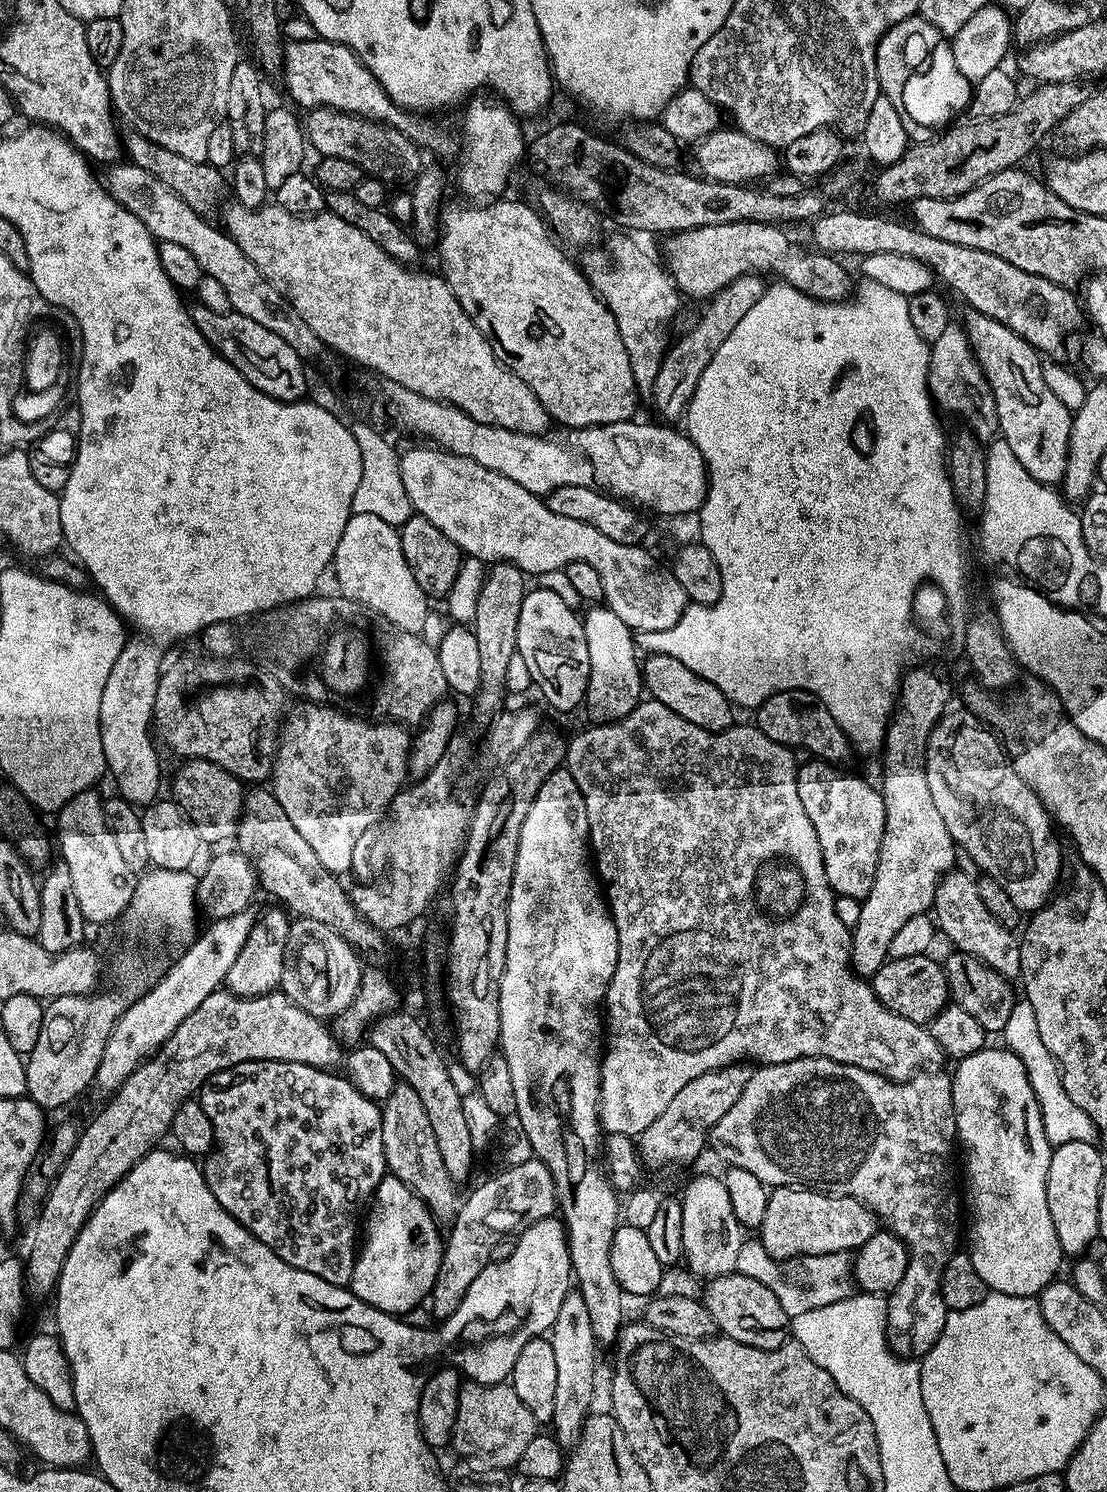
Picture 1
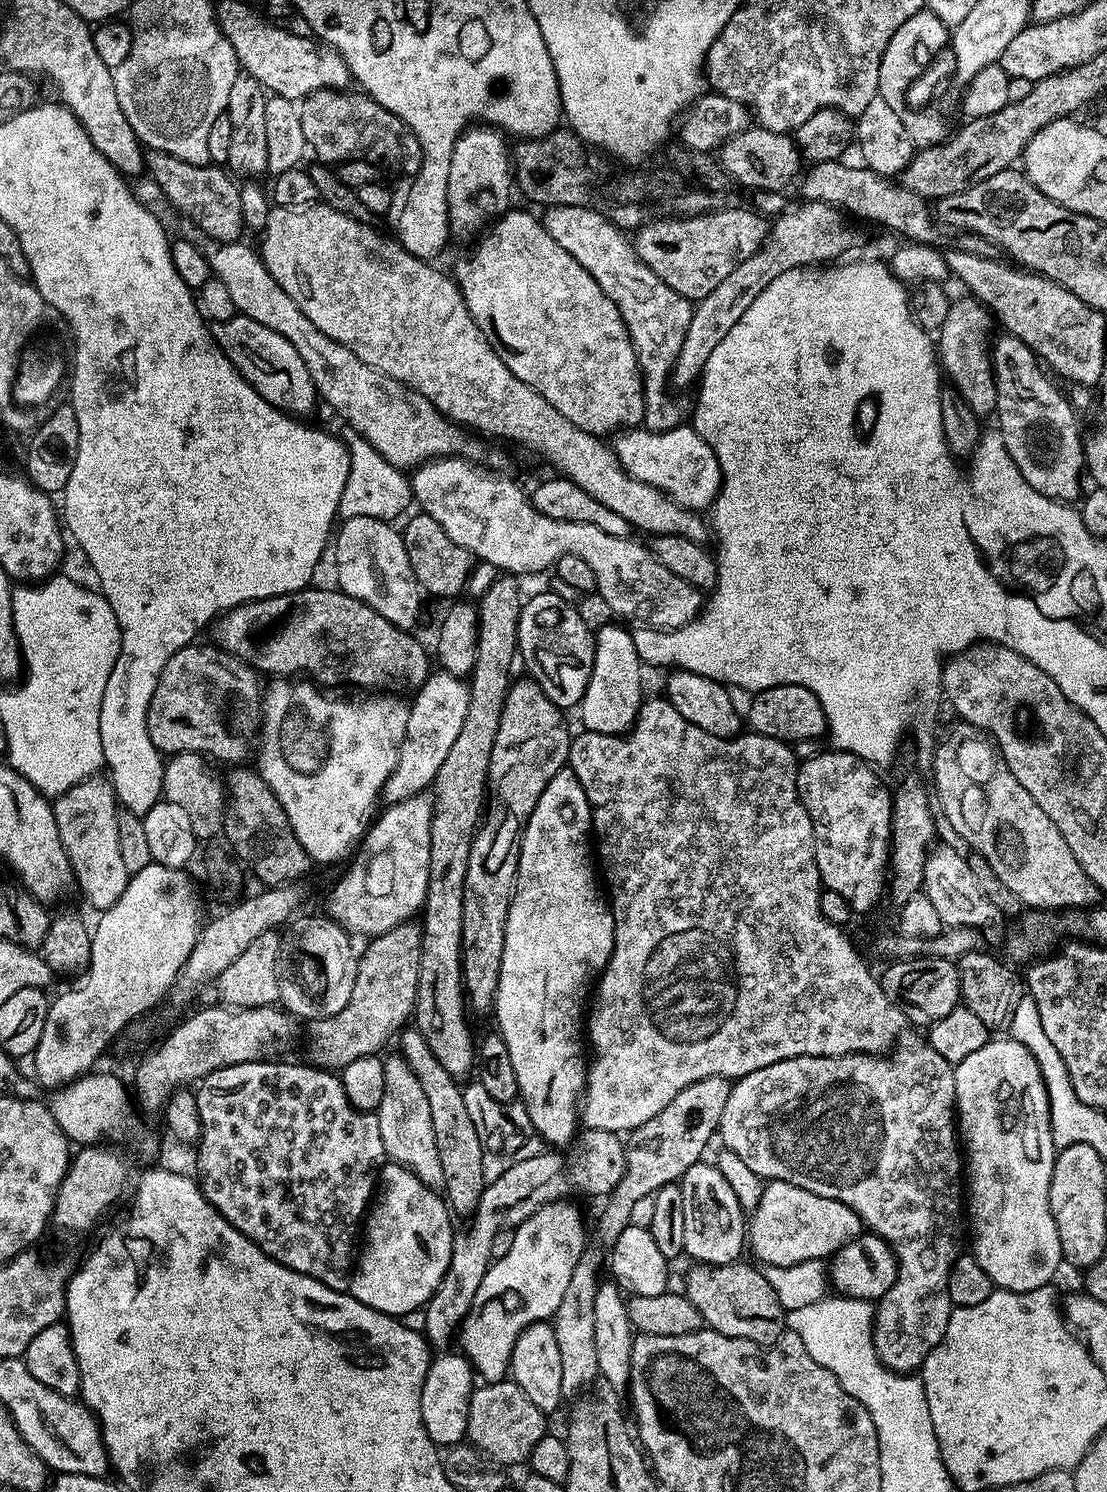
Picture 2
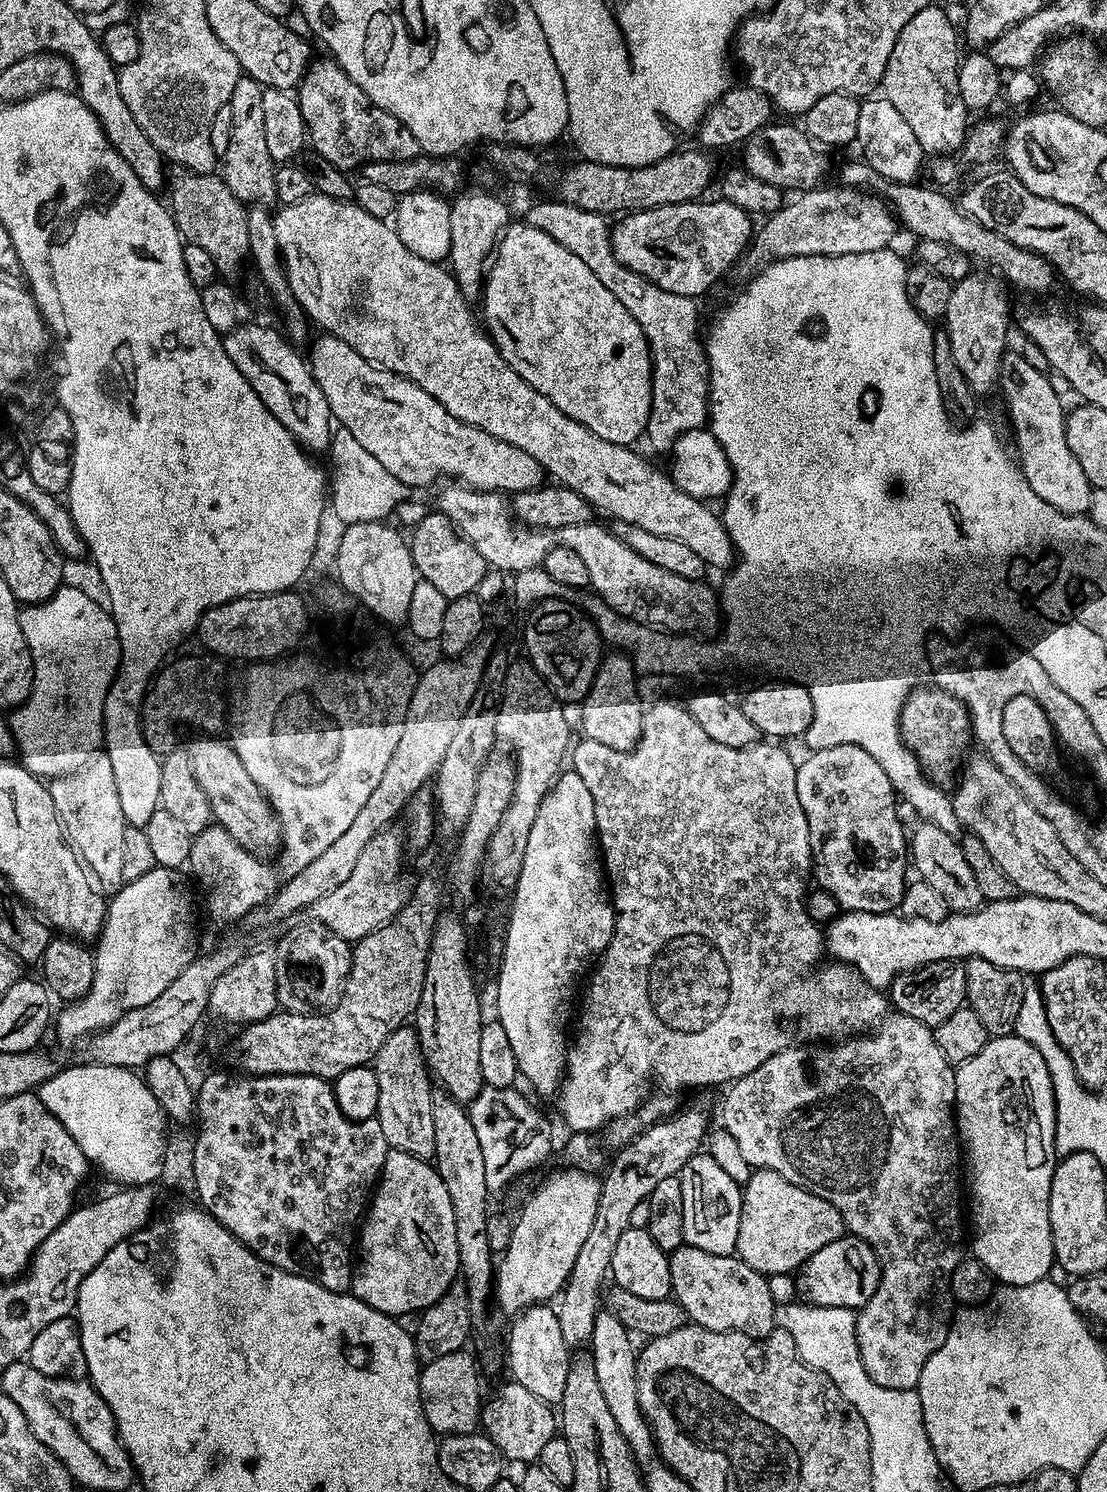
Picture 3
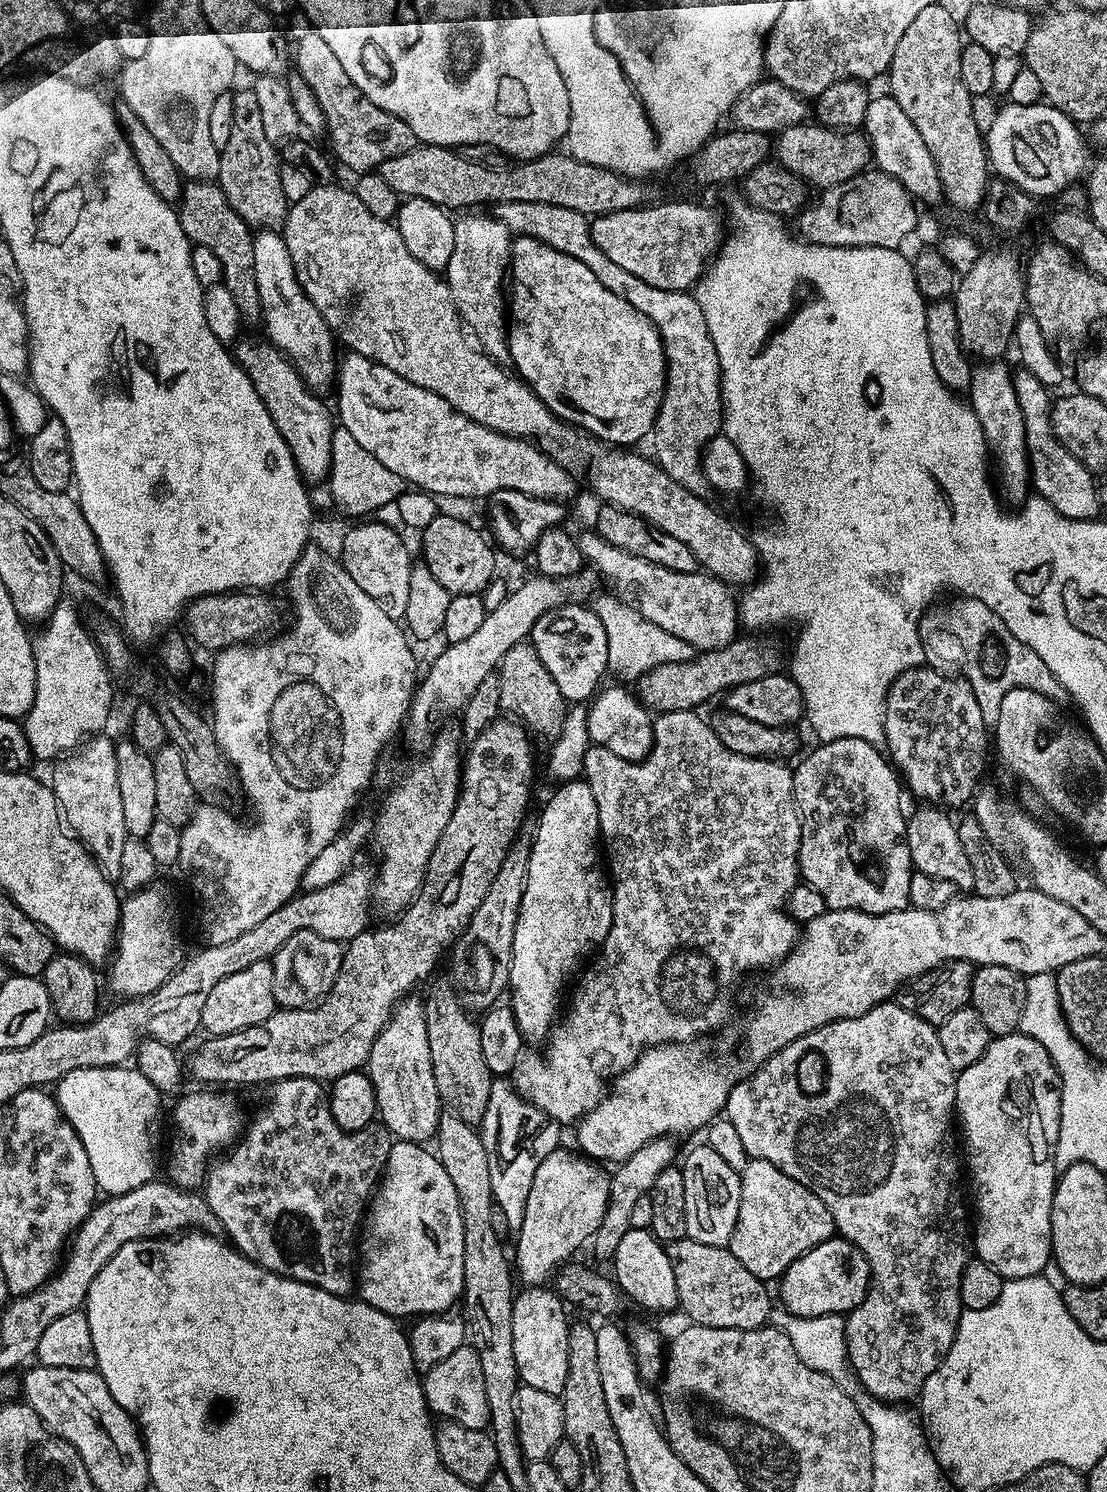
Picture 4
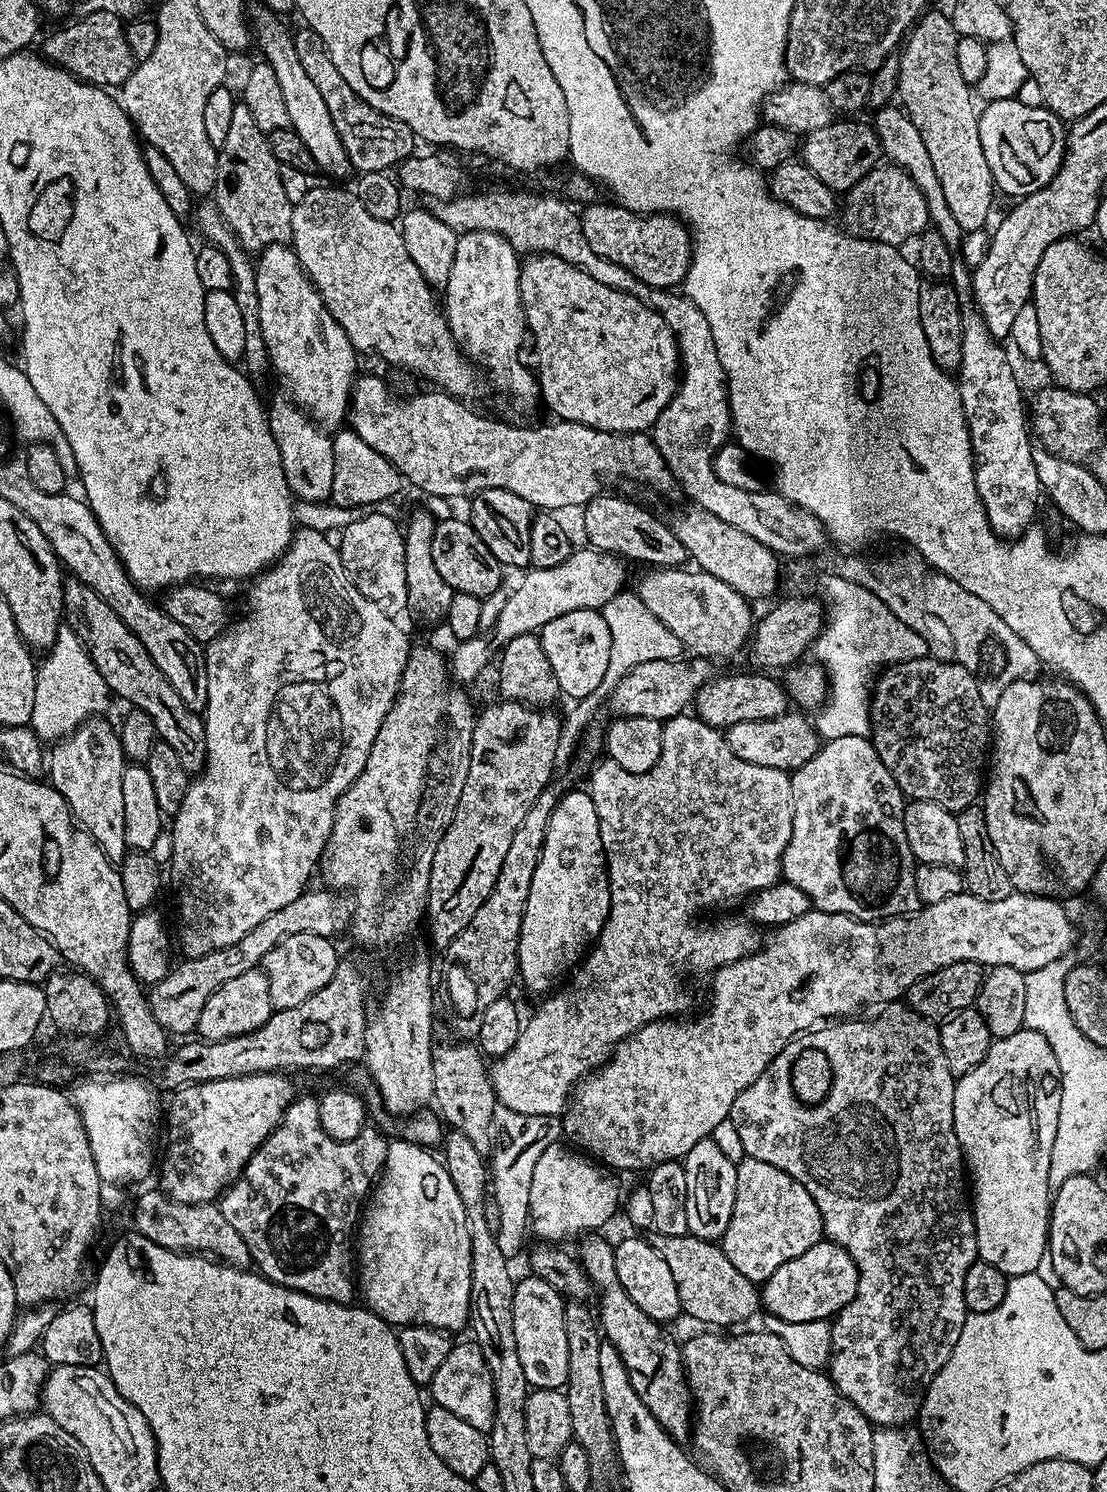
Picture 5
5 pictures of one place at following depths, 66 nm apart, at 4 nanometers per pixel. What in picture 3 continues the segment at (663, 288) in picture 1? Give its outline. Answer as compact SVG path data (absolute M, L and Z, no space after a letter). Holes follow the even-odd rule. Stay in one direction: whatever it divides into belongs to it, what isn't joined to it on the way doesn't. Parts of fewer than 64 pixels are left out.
M559 198L551 199L534 205L526 216L526 223L550 234L570 254L578 254L594 270L598 282L630 310L642 328L652 355L652 405L646 440L652 443L654 451L671 453L679 436L703 428L708 422L708 353L702 332L700 336L697 301L690 296L670 294L670 290L662 290L646 277L622 266L612 249L609 221L599 212L582 210Z

